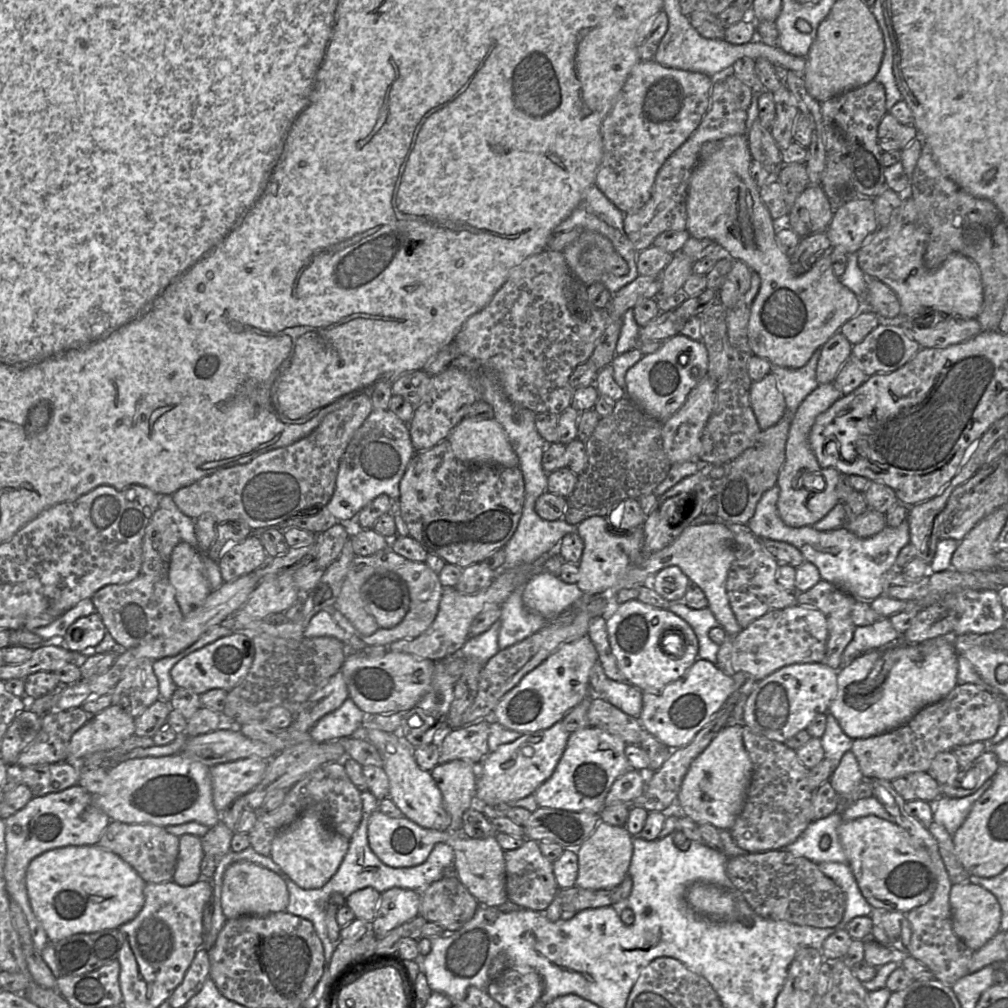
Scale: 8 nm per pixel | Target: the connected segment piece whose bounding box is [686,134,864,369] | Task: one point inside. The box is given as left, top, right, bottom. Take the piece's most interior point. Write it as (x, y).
(792, 316)

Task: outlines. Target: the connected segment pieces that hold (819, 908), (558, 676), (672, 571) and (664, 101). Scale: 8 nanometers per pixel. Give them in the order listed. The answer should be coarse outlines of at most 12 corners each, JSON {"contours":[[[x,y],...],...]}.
{"contours":[[[784,849],[729,858],[726,873],[763,918],[816,928],[846,898]],[[563,644],[503,696],[491,719],[551,727],[590,695],[597,651]],[[678,566],[659,571],[651,587],[683,601],[690,579]],[[633,67],[594,183],[623,214],[706,114],[713,79]]]}

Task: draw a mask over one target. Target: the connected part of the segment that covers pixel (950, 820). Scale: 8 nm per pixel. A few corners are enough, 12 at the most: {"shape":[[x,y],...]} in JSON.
{"shape":[[988,779],[975,793],[941,796],[933,804],[933,822],[953,836],[973,803],[992,785]]}

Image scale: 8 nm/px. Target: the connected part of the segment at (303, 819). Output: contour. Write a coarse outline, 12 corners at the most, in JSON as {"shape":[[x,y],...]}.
{"shape":[[317,812],[273,839],[270,858],[302,889],[323,887],[350,840]]}

